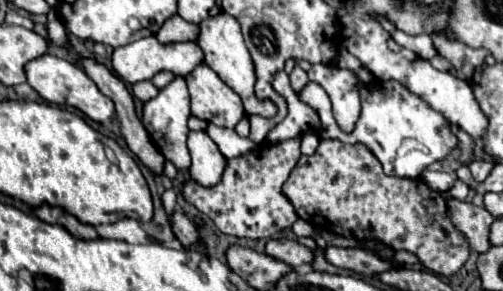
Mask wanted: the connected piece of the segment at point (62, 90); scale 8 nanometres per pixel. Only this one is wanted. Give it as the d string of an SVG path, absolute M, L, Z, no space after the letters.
M44 54L32 62L26 64L26 78L28 78L28 84L46 100L46 102L52 102L52 104L66 104L66 106L72 106L76 110L80 110L82 114L86 114L90 120L98 122L98 124L104 124L106 120L112 120L114 118L114 102L110 98L106 98L98 86L86 76L84 70L80 70L78 66L74 66L72 62L68 60L62 60L62 58L56 58L52 54Z

